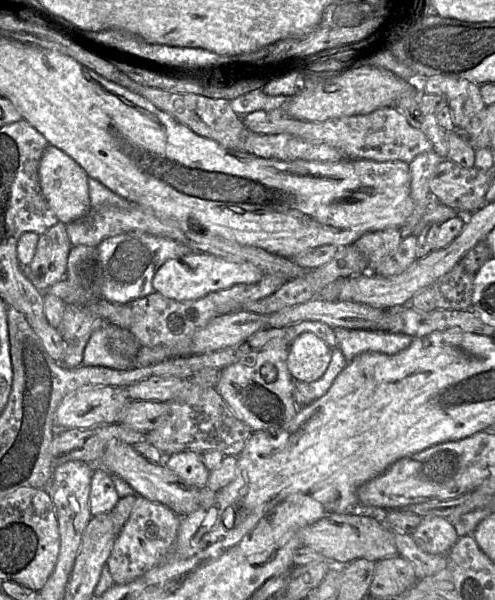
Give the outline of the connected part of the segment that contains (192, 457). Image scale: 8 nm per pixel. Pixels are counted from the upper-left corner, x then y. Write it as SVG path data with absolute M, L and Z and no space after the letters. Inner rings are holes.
M183 451L169 455L166 466L186 482L204 487L208 483L210 471L205 466L203 453Z

